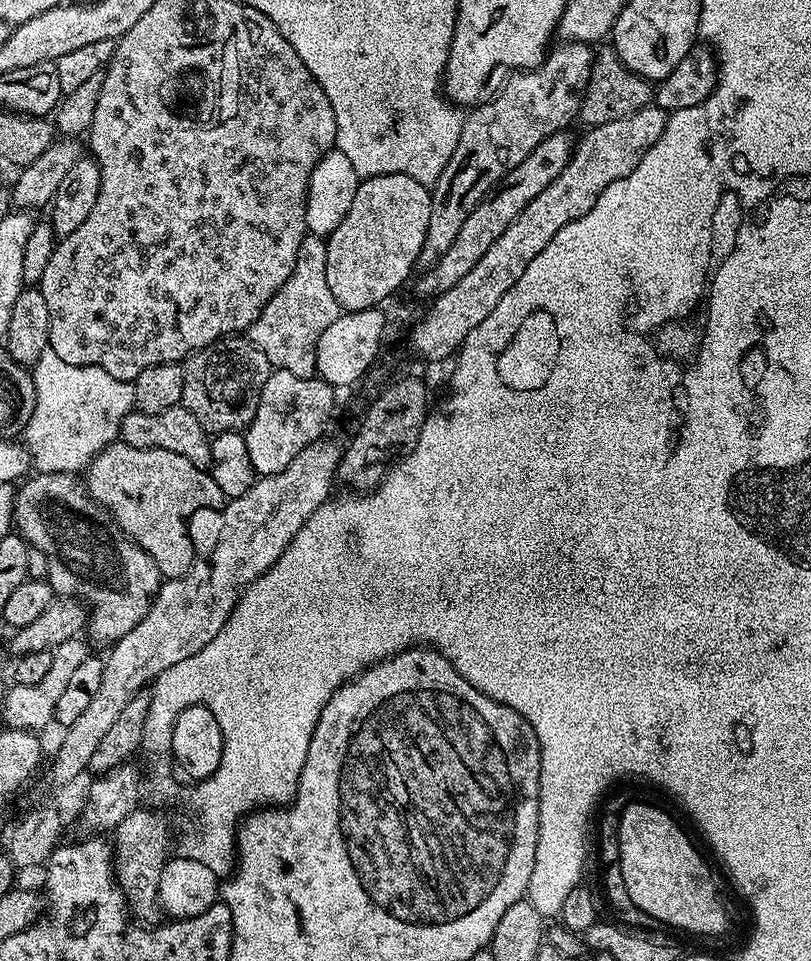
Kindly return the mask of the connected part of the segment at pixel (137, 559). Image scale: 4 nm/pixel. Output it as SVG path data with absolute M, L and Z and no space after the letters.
M37 471L29 475L16 488L16 511L14 528L28 541L31 547L46 554L50 566L47 582L57 597L71 596L88 609L87 635L92 635L103 646L111 646L120 640L150 610L152 600L159 592L162 577L154 558L146 554L133 540L125 536L122 529L114 523L107 510L88 493L87 488L73 473L44 473Z

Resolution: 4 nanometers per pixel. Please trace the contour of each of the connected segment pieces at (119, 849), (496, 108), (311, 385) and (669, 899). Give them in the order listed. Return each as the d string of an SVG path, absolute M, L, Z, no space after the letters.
M137 806L130 814L126 814L126 818L122 818L122 822L118 822L111 833L110 843L116 869L116 884L124 892L124 903L128 905L129 913L137 921L155 926L162 920L162 911L157 900L159 878L162 877L164 864L170 859L168 828L158 813L144 807Z
M577 40L560 42L557 45L557 48L555 45L545 55L537 68L520 70L509 76L504 87L492 99L483 101L465 115L462 138L458 138L458 146L454 146L454 154L446 170L442 170L442 174L430 188L430 226L426 226L426 242L420 251L421 265L433 266L442 258L442 254L453 245L454 238L457 238L462 224L474 208L501 183L508 172L514 170L530 154L530 150L534 150L534 146L538 146L538 142L542 142L550 134L565 131L569 127L567 124L579 117L580 105L591 76L594 48L591 44L580 44Z
M281 368L268 375L258 398L258 410L244 432L246 450L250 450L250 462L254 462L257 477L286 470L306 446L325 435L324 427L332 416L336 396L337 389L316 376L298 378L298 374L290 374L290 370Z
M628 804L620 816L620 833L616 840L620 843L618 863L622 870L622 882L630 894L630 902L639 912L656 920L657 925L669 924L696 936L720 936L728 928L728 908L720 897L720 888L712 877L706 861L700 857L692 840L680 829L680 824L668 812L655 808L652 804Z

